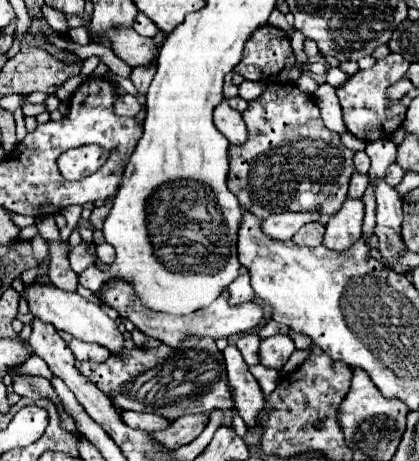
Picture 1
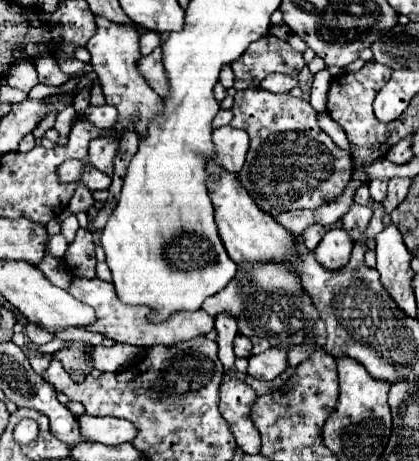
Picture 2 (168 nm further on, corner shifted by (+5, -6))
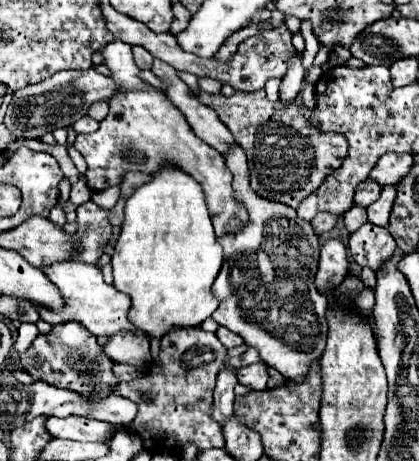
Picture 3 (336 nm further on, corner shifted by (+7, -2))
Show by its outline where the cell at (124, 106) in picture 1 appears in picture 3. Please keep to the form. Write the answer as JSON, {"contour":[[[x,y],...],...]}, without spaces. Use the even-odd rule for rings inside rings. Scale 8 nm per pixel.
{"contour":[[[83,116],[83,118],[79,118],[79,120],[73,124],[73,128],[75,128],[77,134],[87,134],[87,132],[97,130],[97,128],[99,128],[99,122],[93,120],[91,116]]]}

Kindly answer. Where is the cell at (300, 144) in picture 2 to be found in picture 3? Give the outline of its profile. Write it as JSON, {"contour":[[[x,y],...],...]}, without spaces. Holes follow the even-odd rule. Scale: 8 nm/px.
{"contour":[[[255,90],[255,92],[235,92],[233,96],[225,98],[225,96],[211,96],[201,92],[199,100],[213,108],[219,116],[221,122],[231,130],[231,134],[235,136],[235,140],[241,144],[241,148],[247,154],[249,160],[249,174],[251,174],[251,188],[257,192],[257,196],[267,198],[267,200],[275,200],[281,204],[287,204],[291,208],[297,208],[297,204],[301,200],[305,200],[309,194],[313,194],[323,182],[325,178],[335,172],[347,154],[347,138],[343,134],[337,132],[321,132],[319,128],[315,128],[303,114],[303,108],[291,100],[291,102],[271,102],[265,96],[265,90]]]}

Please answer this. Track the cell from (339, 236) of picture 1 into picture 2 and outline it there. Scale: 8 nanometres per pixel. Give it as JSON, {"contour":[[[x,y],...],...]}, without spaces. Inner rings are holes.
{"contour":[[[335,228],[329,230],[319,242],[319,246],[315,248],[315,258],[319,260],[319,264],[323,264],[323,268],[339,270],[349,262],[351,250],[353,250],[353,242],[349,234],[343,228]]]}

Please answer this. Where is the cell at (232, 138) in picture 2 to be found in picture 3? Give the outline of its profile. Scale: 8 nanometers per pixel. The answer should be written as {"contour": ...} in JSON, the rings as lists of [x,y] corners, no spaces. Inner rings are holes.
{"contour":[[[231,144],[223,154],[227,168],[233,172],[233,190],[237,192],[237,200],[241,200],[249,212],[249,224],[241,228],[241,232],[233,232],[233,236],[219,238],[219,244],[225,250],[225,264],[213,284],[213,296],[219,300],[219,308],[213,312],[213,320],[221,326],[227,326],[231,332],[239,334],[245,344],[255,346],[265,364],[281,372],[289,380],[301,380],[305,376],[309,364],[323,354],[327,340],[327,300],[315,288],[315,272],[319,262],[319,240],[313,232],[311,224],[297,218],[295,226],[295,210],[285,204],[273,204],[271,200],[261,200],[249,188],[249,170],[247,158],[239,144]],[[283,288],[289,288],[289,294],[283,294]]]}

